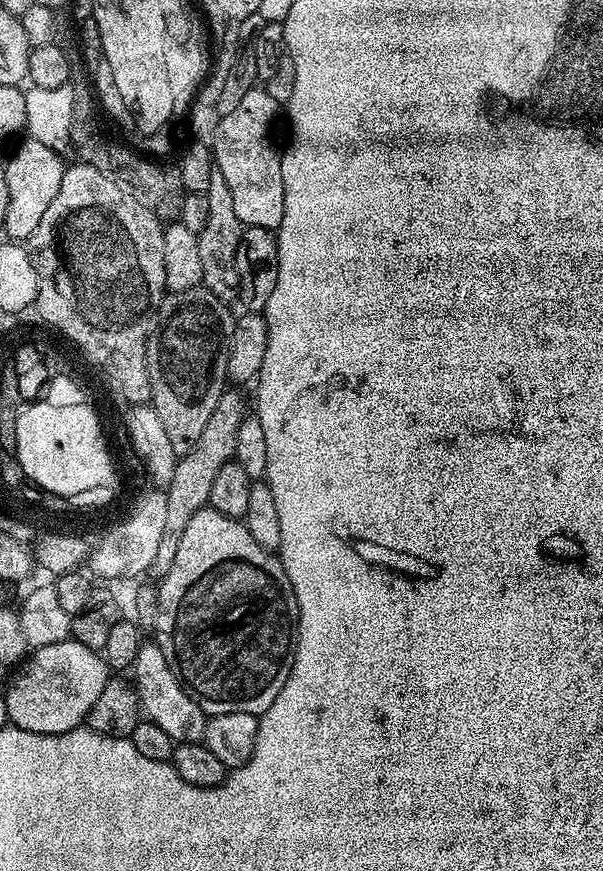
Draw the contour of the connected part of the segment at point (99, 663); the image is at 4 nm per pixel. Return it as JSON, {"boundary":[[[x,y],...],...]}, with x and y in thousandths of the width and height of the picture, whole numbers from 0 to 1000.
{"boundary":[[[114,732],[103,737],[90,737],[90,742],[58,745],[25,768],[23,775],[12,782],[13,796],[5,796],[3,801],[10,806],[15,828],[25,835],[63,843],[103,843],[134,835],[144,828],[146,816],[156,811],[163,797],[169,797],[169,788],[176,788],[179,780],[182,768],[171,752],[136,742],[136,737]]]}

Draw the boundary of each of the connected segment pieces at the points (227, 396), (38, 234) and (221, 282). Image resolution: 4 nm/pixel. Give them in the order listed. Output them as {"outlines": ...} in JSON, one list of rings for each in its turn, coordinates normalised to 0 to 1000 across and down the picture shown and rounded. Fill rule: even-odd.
{"outlines":[[[[391,445],[373,447],[370,454],[365,455],[355,473],[365,473],[365,468],[385,468],[385,480],[388,485],[365,482],[365,487],[358,490],[358,501],[345,501],[345,488],[335,494],[335,502],[323,510],[323,515],[312,519],[310,522],[297,525],[292,529],[289,546],[275,558],[277,569],[277,598],[274,598],[272,615],[265,621],[265,629],[255,645],[247,652],[247,658],[257,660],[257,665],[270,665],[282,657],[282,651],[289,648],[289,639],[295,634],[295,626],[302,620],[302,613],[308,608],[308,603],[322,589],[345,577],[350,559],[355,558],[357,545],[362,540],[383,528],[376,524],[365,524],[365,519],[371,519],[371,514],[378,514],[378,505],[371,505],[371,501],[365,501],[370,491],[385,490],[385,513],[393,514],[395,490],[410,476],[408,462],[400,450]]],[[[138,186],[114,187],[108,192],[103,200],[103,214],[96,218],[96,223],[90,223],[90,232],[83,232],[83,237],[76,237],[76,246],[70,246],[70,255],[63,255],[63,264],[56,264],[50,278],[73,278],[73,282],[63,285],[76,285],[76,287],[100,287],[113,294],[106,294],[109,299],[100,301],[106,303],[106,319],[83,319],[83,321],[70,323],[56,352],[76,364],[76,373],[81,378],[88,377],[95,382],[113,381],[121,389],[131,390],[136,400],[146,401],[151,409],[164,414],[164,418],[177,421],[184,427],[186,434],[194,437],[197,445],[204,447],[206,455],[214,457],[216,466],[235,466],[252,458],[252,444],[249,443],[249,434],[245,433],[245,421],[239,418],[239,386],[254,389],[255,382],[262,377],[262,364],[267,362],[265,348],[275,339],[275,304],[270,295],[270,276],[274,258],[264,248],[252,242],[250,238],[227,232],[226,237],[219,237],[219,243],[212,243],[212,250],[192,257],[186,257],[186,262],[166,262],[166,257],[156,255],[156,264],[146,266],[146,262],[136,259],[133,253],[133,239],[139,237],[153,237],[159,234],[159,230],[166,227],[166,223],[176,218],[182,218],[182,223],[189,220],[189,225],[176,227],[176,230],[189,230],[186,237],[199,241],[192,220],[202,219],[202,216],[192,216],[196,211],[189,201],[169,195],[163,195],[163,191],[154,188],[141,188]],[[202,255],[209,259],[226,259],[216,262],[216,278],[219,280],[192,280],[192,269],[172,271],[172,266],[159,266],[159,264],[202,264]],[[116,321],[116,333],[103,333],[103,324]]],[[[357,193],[350,197],[348,214],[340,220],[347,233],[347,251],[342,259],[327,268],[328,292],[333,301],[335,326],[371,348],[386,348],[396,339],[398,320],[395,319],[391,305],[391,292],[395,278],[400,277],[400,269],[405,258],[395,250],[388,240],[388,227],[383,226],[381,214],[368,197]]]]}

